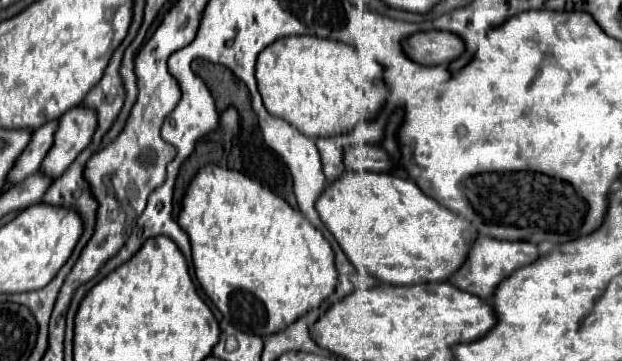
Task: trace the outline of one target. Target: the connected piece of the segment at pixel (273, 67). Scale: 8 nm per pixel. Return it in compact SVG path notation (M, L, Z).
M294 35L278 39L258 57L256 79L266 109L294 125L312 139L350 133L360 121L372 121L388 99L382 79L382 65L376 59L362 59L346 43Z

